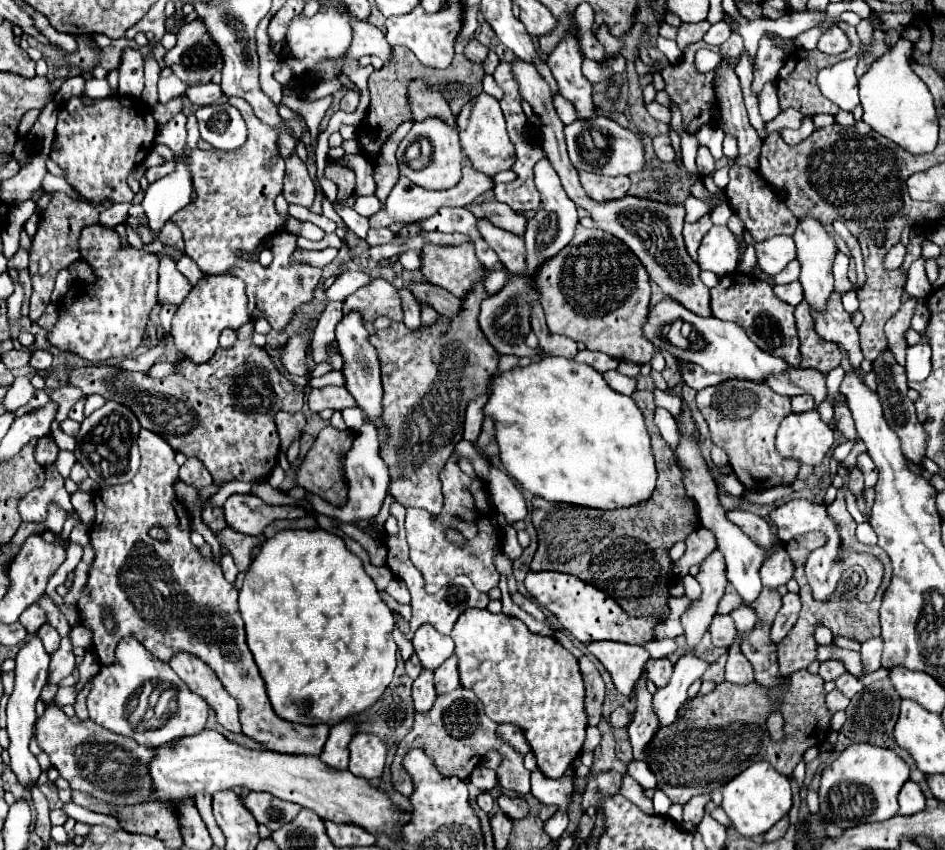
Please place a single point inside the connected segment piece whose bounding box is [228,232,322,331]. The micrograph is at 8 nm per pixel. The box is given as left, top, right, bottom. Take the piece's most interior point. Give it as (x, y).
(275, 292)

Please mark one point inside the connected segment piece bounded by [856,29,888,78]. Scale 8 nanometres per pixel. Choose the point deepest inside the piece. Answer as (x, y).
(878, 48)

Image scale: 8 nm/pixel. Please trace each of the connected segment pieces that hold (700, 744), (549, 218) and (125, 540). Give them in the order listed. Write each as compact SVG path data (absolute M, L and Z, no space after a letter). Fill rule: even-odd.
M806 669L788 677L788 689L778 697L778 709L784 717L784 739L776 743L766 727L770 711L776 709L776 701L768 695L768 689L752 685L720 683L712 693L698 697L690 709L682 711L682 717L670 727L660 727L646 749L646 761L672 803L688 803L694 795L712 793L716 787L726 785L738 773L752 763L768 761L778 773L790 777L802 753L814 745L822 745L830 733L832 713L824 701L824 681L820 675L810 675Z
M544 157L534 165L534 177L536 177L536 189L542 195L542 209L536 211L536 215L528 221L526 225L526 261L528 261L528 269L530 273L534 273L534 269L538 269L538 265L550 257L554 257L554 253L558 253L560 249L564 249L572 237L574 237L574 227L578 225L578 211L574 201L570 201L570 197L566 195L566 191L560 185L558 175L554 173L550 161Z
M140 429L138 435L138 447L142 451L142 463L138 473L130 483L106 487L100 489L94 497L96 503L96 519L90 527L90 543L96 551L96 559L90 567L88 583L82 591L82 597L78 601L78 615L82 619L82 625L88 627L94 633L94 651L102 665L110 665L114 661L114 649L122 637L132 635L136 641L140 641L150 653L156 653L156 657L164 663L168 663L176 653L184 651L190 655L196 655L200 661L204 661L216 677L222 681L224 689L236 699L240 709L240 723L242 733L246 733L250 739L262 743L268 751L274 753L288 753L288 755L320 755L324 749L324 743L328 739L328 725L292 725L290 721L280 719L264 689L264 681L258 673L258 667L252 659L252 653L246 645L246 633L244 633L244 621L240 617L238 609L238 591L234 585L230 585L218 563L214 563L214 557L204 559L200 551L190 541L190 519L188 511L182 503L178 503L176 493L172 489L174 481L178 479L178 465L174 461L176 451L156 433L148 429ZM150 527L164 529L170 539L160 543L148 535ZM108 605L114 613L114 619L118 623L114 633L106 633L100 607Z

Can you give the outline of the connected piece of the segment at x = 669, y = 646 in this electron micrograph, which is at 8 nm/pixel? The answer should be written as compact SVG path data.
M660 639L646 643L646 649L654 659L662 659L662 657L670 657L678 649L678 645L674 639Z

